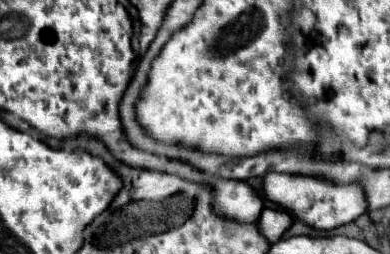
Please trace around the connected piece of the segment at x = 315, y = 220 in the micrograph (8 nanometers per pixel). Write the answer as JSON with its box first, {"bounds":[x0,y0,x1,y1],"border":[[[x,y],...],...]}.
{"bounds":[263,173,363,231],"border":[[[267,173],[263,177],[265,199],[291,211],[299,221],[313,229],[331,231],[335,227],[347,225],[363,215],[363,197],[355,189],[339,189],[337,185],[327,185],[327,181],[315,181],[307,177],[287,177],[285,173]]]}

